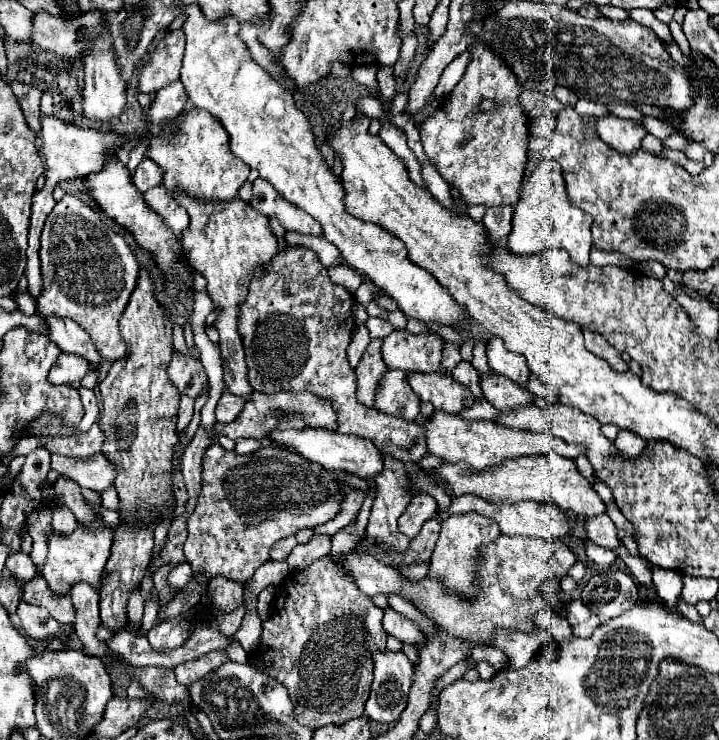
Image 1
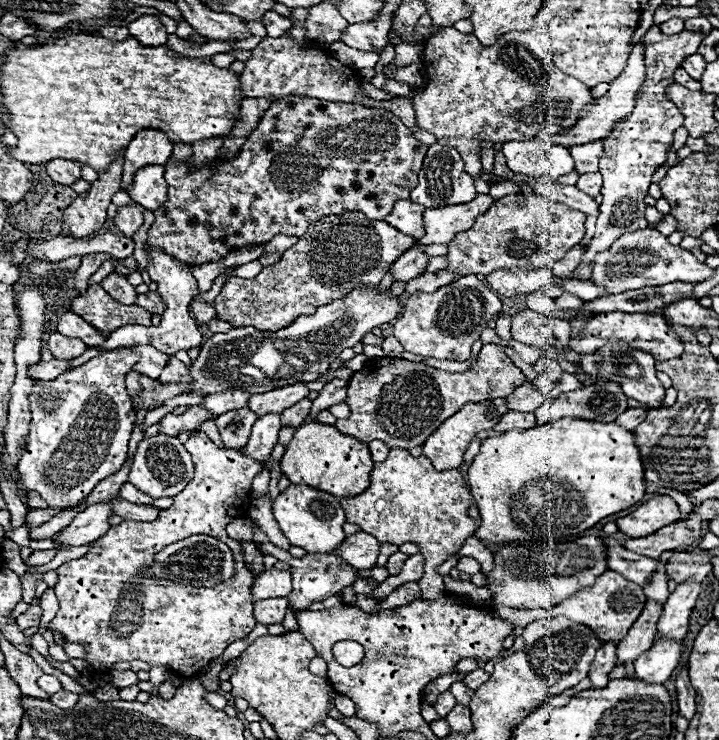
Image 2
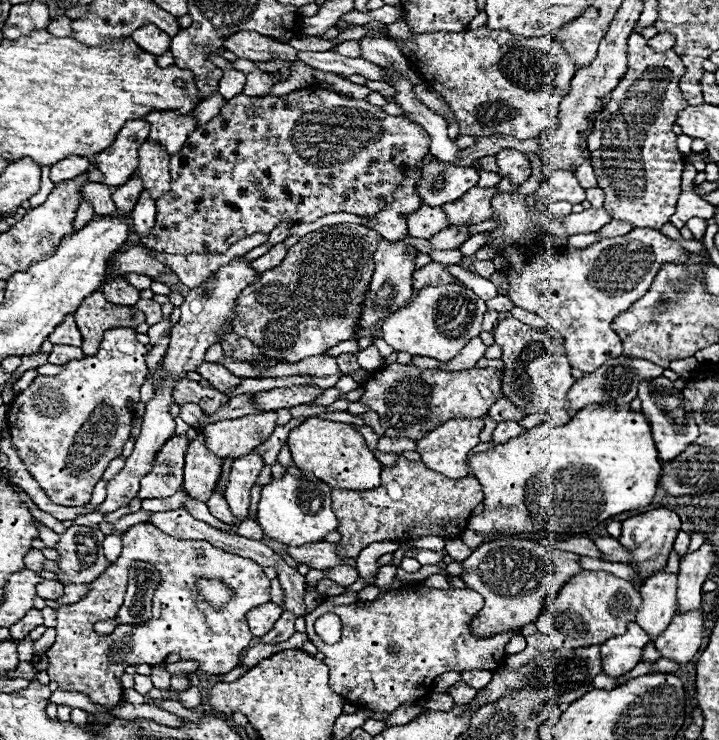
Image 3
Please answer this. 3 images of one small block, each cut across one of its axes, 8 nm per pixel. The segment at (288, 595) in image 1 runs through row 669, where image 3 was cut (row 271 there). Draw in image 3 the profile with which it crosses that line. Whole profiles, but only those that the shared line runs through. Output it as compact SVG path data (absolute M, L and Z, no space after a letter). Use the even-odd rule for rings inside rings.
M358 224L322 226L320 230L306 234L304 238L300 238L298 244L288 248L288 254L280 266L260 272L256 282L242 290L234 308L236 316L230 320L232 330L238 336L244 336L256 346L264 348L260 350L262 354L284 362L298 362L308 356L324 354L338 342L354 338L362 298L368 290L368 282L374 272L372 256L378 246L378 240L382 240L380 234L374 234L374 230Z

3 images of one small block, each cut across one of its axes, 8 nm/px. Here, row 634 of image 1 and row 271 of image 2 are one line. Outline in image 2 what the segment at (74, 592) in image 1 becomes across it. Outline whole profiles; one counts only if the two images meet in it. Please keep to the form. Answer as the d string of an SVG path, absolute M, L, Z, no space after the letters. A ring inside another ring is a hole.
M88 254L88 256L82 258L82 264L80 264L78 272L76 272L76 290L78 290L78 292L84 290L86 282L90 280L90 276L92 276L106 260L110 260L108 254Z

